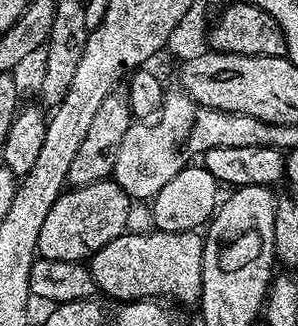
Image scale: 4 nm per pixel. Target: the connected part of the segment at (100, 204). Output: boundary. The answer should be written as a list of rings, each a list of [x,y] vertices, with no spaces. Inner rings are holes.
[[[113,178],[63,191],[62,195],[56,198],[56,202],[52,202],[52,210],[48,210],[44,218],[37,255],[60,262],[89,261],[90,257],[104,250],[104,246],[108,246],[112,238],[127,231],[130,207],[130,196]]]

